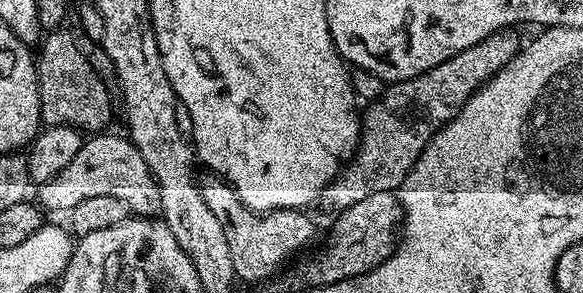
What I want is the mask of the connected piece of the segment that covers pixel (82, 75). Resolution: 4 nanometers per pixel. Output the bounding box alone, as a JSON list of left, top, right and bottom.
[37,32,111,135]

